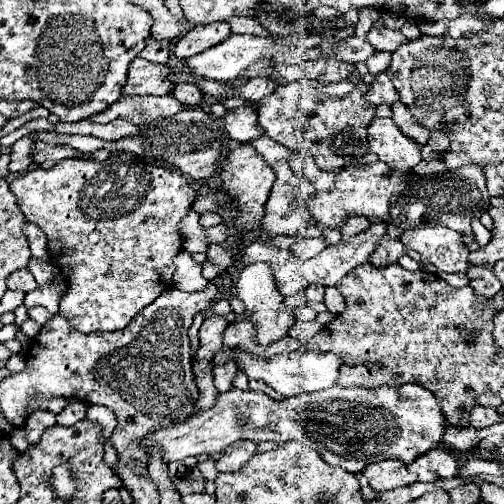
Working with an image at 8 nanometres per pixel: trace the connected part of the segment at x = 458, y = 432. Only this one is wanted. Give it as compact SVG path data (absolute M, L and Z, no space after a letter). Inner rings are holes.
M448 426L448 432L445 433L443 441L450 446L451 452L461 453L469 452L477 448L476 430L471 426L459 428Z

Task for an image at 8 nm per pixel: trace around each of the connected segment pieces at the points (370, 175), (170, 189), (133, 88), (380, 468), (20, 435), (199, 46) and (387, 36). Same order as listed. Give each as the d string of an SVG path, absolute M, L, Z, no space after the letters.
M373 162L373 166L343 166L337 174L333 190L315 192L311 198L307 198L307 208L311 212L311 218L317 224L323 224L323 228L341 228L345 220L351 216L363 216L373 222L387 220L391 196L409 198L409 204L405 206L405 214L399 216L393 224L415 228L419 226L421 218L427 216L441 226L447 226L461 234L467 232L469 236L473 236L469 222L473 218L479 218L481 212L489 208L489 198L491 198L485 188L483 168L479 170L479 166L447 170L445 174L439 176L417 176L413 172L405 172L405 174L395 172L381 162Z
M115 152L105 164L99 160L73 158L57 162L51 170L33 168L21 178L15 178L9 188L25 220L37 224L47 234L51 264L55 264L69 282L59 312L79 332L121 330L141 308L171 286L173 256L183 250L179 224L195 200L193 184L181 172L133 160L127 152Z
M137 56L129 66L129 76L127 76L123 94L125 96L171 94L171 90L173 90L173 82L169 80L171 72L173 72L173 68L169 64L153 64L149 60L143 60Z
M381 460L371 463L363 470L363 474L367 476L375 492L387 492L417 482L417 476L413 476L405 468L405 464L401 464L401 460Z
M23 428L16 429L9 437L9 440L11 442L11 445L15 450L20 451L19 453L22 453L27 448L29 448L30 444L28 443L25 431Z
M213 22L207 26L195 26L193 30L189 30L183 38L179 38L175 42L173 54L181 60L195 56L195 54L223 42L229 34L231 34L231 30L229 30L227 22Z
M371 28L369 34L367 34L371 46L375 50L387 50L387 52L393 52L397 50L401 44L409 42L401 30L389 30L389 28Z

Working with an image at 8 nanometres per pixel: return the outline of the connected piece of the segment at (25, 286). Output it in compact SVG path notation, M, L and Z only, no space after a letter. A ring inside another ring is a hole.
M17 270L7 278L9 290L19 290L19 292L33 292L37 290L37 282L33 280L29 270Z

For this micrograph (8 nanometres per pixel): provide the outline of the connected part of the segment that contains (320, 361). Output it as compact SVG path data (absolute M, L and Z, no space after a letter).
M221 348L215 354L213 362L223 366L227 360L233 360L239 366L239 370L247 374L249 380L261 380L283 396L297 396L297 394L315 392L315 390L323 390L323 388L333 386L337 382L337 370L343 364L343 360L337 358L335 354L315 352L315 350L305 350L305 348L299 348L295 352L277 354L271 358L259 358L259 356L255 356L247 350L241 350L241 348Z

